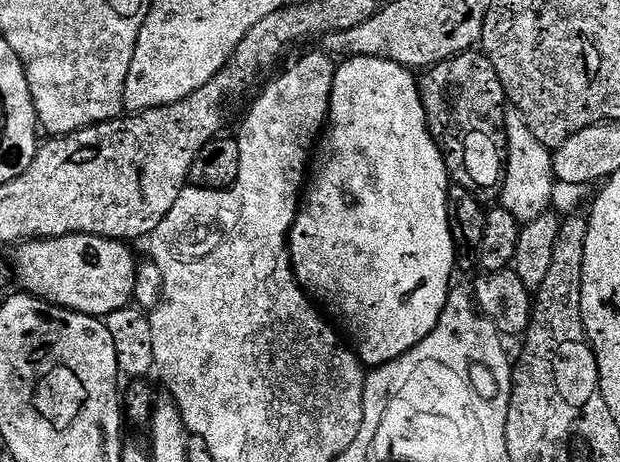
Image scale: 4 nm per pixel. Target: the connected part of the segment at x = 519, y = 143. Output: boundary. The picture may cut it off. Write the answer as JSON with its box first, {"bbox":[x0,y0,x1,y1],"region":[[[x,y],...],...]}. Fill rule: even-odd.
{"bbox":[501,109,589,225],"region":[[[514,109],[507,111],[507,135],[508,152],[505,160],[505,178],[501,187],[504,192],[507,190],[508,199],[515,202],[513,204],[514,219],[521,225],[536,220],[537,217],[545,215],[550,210],[549,203],[551,201],[554,205],[552,208],[558,214],[568,215],[578,212],[589,193],[588,186],[555,186],[550,148],[544,146],[541,141],[537,141],[537,137],[533,137],[523,116]],[[526,170],[527,175],[523,175]],[[553,185],[556,187],[554,191]]]}

